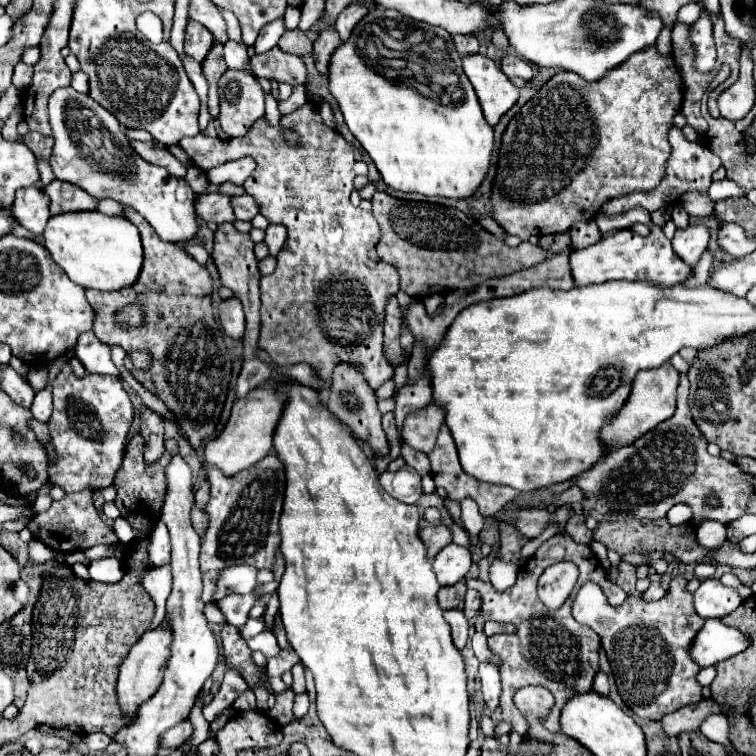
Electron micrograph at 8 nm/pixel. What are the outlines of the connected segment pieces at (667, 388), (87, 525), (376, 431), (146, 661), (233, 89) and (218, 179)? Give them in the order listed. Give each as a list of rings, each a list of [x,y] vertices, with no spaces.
[[[664,363],[662,367],[656,367],[656,369],[640,371],[634,377],[632,391],[630,391],[630,397],[624,403],[624,407],[598,433],[600,443],[604,443],[602,445],[604,451],[610,453],[610,451],[628,447],[630,443],[634,443],[636,439],[646,435],[650,429],[654,429],[658,423],[662,423],[670,415],[674,415],[674,409],[676,409],[676,387],[678,387],[678,371],[670,363]]]
[[[92,491],[64,495],[64,499],[54,501],[46,513],[34,515],[34,519],[30,523],[30,531],[36,539],[40,539],[42,543],[46,543],[48,547],[52,547],[54,551],[60,551],[60,553],[78,551],[78,545],[80,545],[80,549],[86,549],[86,547],[92,547],[98,543],[110,545],[110,543],[118,541],[114,531],[98,517],[98,513],[92,505]]]
[[[340,365],[336,367],[334,371],[334,377],[332,377],[332,389],[330,389],[330,395],[328,395],[328,409],[342,421],[346,423],[352,433],[356,437],[360,437],[362,441],[366,441],[370,445],[370,449],[374,451],[374,457],[380,459],[380,457],[386,457],[390,453],[390,445],[388,445],[388,439],[384,435],[384,429],[382,429],[382,423],[380,423],[380,411],[376,407],[376,395],[374,391],[368,387],[366,379],[354,369],[354,367],[348,367],[348,365]]]
[[[166,615],[156,629],[146,631],[146,635],[138,639],[138,643],[132,647],[132,651],[124,659],[118,675],[118,695],[120,695],[120,707],[124,707],[128,717],[136,715],[136,707],[140,707],[144,699],[150,699],[150,695],[156,693],[156,687],[162,683],[164,671],[170,659],[170,645],[172,645],[172,627]]]
[[[228,69],[220,77],[218,123],[228,137],[242,137],[264,115],[264,91],[248,71]]]
[[[244,157],[244,159],[238,159],[238,161],[228,161],[222,165],[222,169],[214,169],[214,171],[208,171],[206,177],[210,183],[214,185],[220,185],[224,181],[230,181],[234,185],[242,185],[254,171],[254,159],[252,157]]]

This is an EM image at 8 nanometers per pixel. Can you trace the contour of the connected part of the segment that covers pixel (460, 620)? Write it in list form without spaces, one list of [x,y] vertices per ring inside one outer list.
[[[452,609],[452,611],[444,611],[444,619],[450,623],[452,627],[452,641],[456,645],[458,651],[464,649],[464,645],[468,643],[468,621],[464,617],[462,611]]]

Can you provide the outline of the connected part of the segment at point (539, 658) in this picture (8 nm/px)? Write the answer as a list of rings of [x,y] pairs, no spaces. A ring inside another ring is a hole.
[[[566,531],[554,535],[550,541],[546,541],[534,553],[534,557],[530,557],[528,561],[530,563],[518,573],[518,581],[514,583],[514,587],[510,587],[504,593],[494,591],[492,583],[486,583],[486,581],[480,581],[480,579],[472,579],[472,583],[466,583],[466,585],[480,593],[482,603],[484,603],[484,607],[480,611],[482,611],[484,619],[494,619],[494,621],[514,623],[516,625],[516,633],[510,633],[510,635],[504,633],[504,635],[488,637],[490,651],[500,659],[502,695],[500,695],[500,705],[498,707],[502,711],[502,721],[510,723],[516,733],[524,735],[528,731],[528,723],[518,713],[518,709],[514,707],[512,697],[514,697],[516,689],[520,689],[524,685],[542,685],[548,691],[552,691],[552,695],[556,699],[552,711],[548,713],[548,717],[544,717],[544,727],[548,731],[556,733],[556,731],[560,731],[558,729],[560,709],[568,701],[570,691],[590,691],[592,689],[592,675],[596,673],[596,667],[598,667],[600,639],[598,639],[596,631],[592,631],[588,625],[580,625],[572,617],[572,597],[558,611],[548,611],[542,605],[542,601],[536,595],[536,585],[538,585],[540,573],[552,563],[572,561],[580,569],[578,583],[586,583],[588,579],[598,583],[604,589],[604,593],[606,593],[606,597],[612,605],[620,605],[628,595],[622,587],[608,581],[606,571],[602,569],[596,555],[586,545],[578,545]]]

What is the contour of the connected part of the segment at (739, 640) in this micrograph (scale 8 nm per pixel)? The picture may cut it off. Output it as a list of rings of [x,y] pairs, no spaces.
[[[708,619],[692,641],[688,653],[698,667],[716,665],[748,647],[748,639],[734,627],[720,623],[718,619]]]

